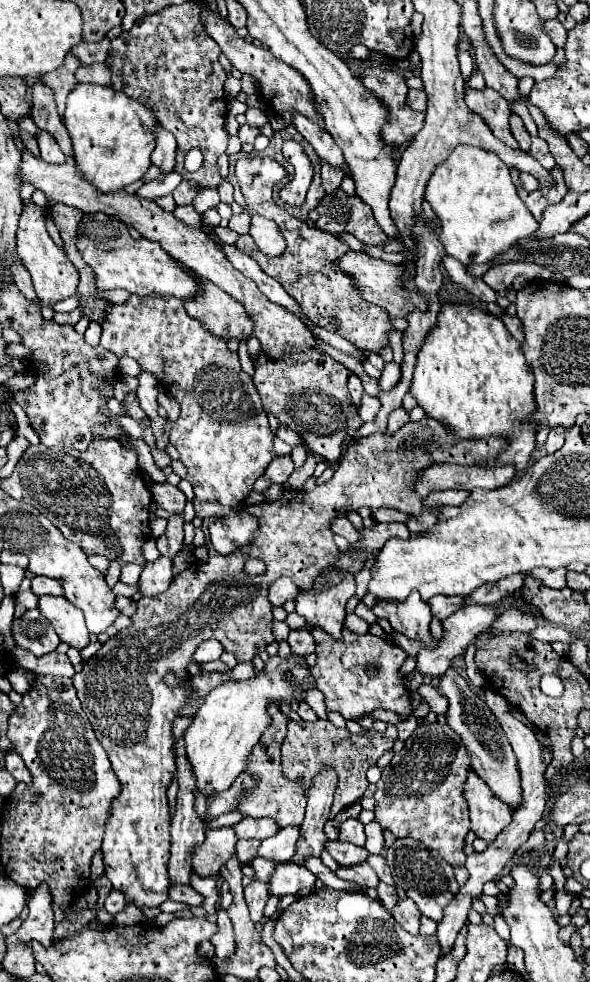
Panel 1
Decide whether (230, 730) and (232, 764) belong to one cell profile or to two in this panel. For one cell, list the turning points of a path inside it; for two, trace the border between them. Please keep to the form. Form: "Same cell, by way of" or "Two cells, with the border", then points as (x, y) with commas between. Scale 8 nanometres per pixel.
Same cell, by way of (225, 746)

